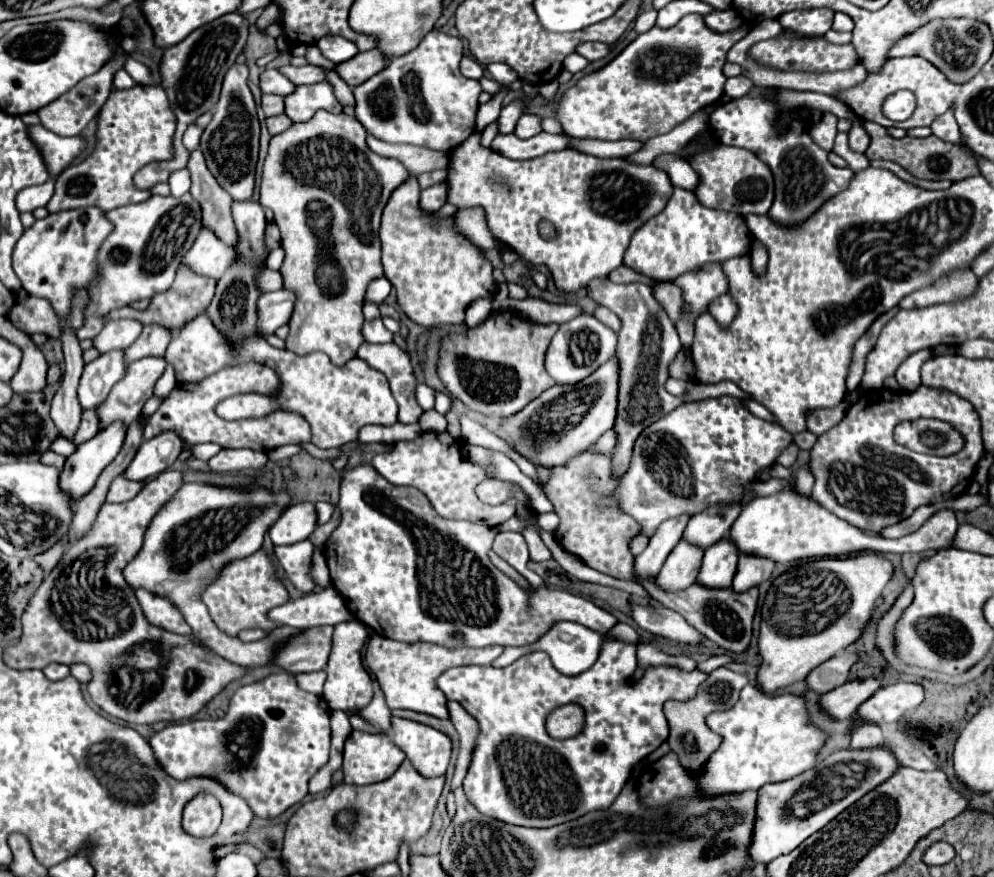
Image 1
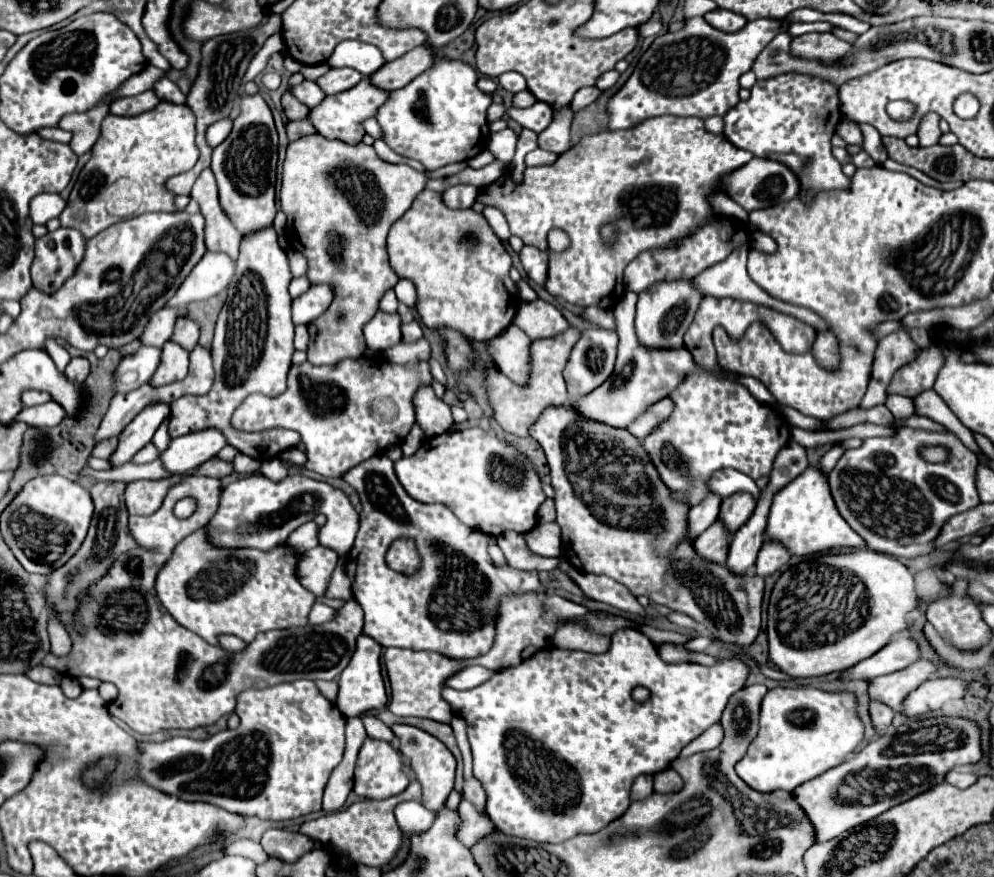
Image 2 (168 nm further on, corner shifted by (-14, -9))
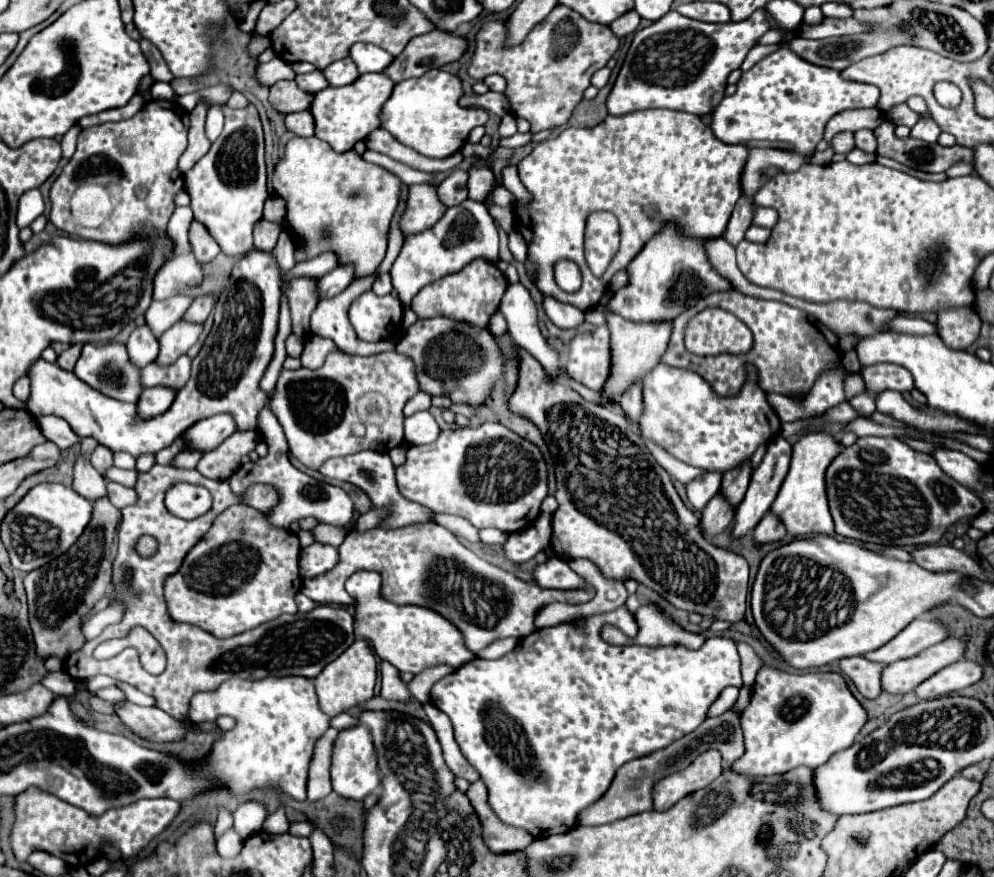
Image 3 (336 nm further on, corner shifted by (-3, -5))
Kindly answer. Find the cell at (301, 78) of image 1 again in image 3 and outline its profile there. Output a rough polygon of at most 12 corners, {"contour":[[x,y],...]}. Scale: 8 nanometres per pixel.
{"contour":[[349,57],[323,69],[329,85],[353,83],[359,77]]}

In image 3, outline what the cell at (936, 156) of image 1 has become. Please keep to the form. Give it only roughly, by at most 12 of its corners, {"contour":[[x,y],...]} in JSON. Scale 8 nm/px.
{"contour":[[887,119],[875,129],[877,155],[927,173],[959,161],[975,165],[973,149],[897,139]]}

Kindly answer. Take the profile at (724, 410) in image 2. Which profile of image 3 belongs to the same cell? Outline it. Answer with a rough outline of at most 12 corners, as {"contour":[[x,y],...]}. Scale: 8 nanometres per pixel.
{"contour":[[661,363],[641,435],[687,465],[743,465],[781,433],[749,379],[723,397]]}

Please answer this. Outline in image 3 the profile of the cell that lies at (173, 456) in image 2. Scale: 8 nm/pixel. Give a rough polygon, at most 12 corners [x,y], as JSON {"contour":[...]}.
{"contour":[[223,413],[197,421],[179,437],[185,449],[217,449],[233,431]]}

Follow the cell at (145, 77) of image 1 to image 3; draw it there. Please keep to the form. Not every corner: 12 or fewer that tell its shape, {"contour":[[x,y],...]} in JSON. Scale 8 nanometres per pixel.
{"contour":[[155,81],[149,93],[153,99],[173,99],[171,85]]}

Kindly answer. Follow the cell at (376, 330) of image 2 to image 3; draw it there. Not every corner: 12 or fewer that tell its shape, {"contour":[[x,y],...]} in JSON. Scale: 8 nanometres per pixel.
{"contour":[[371,289],[349,309],[363,341],[383,341],[401,329],[403,305]]}

